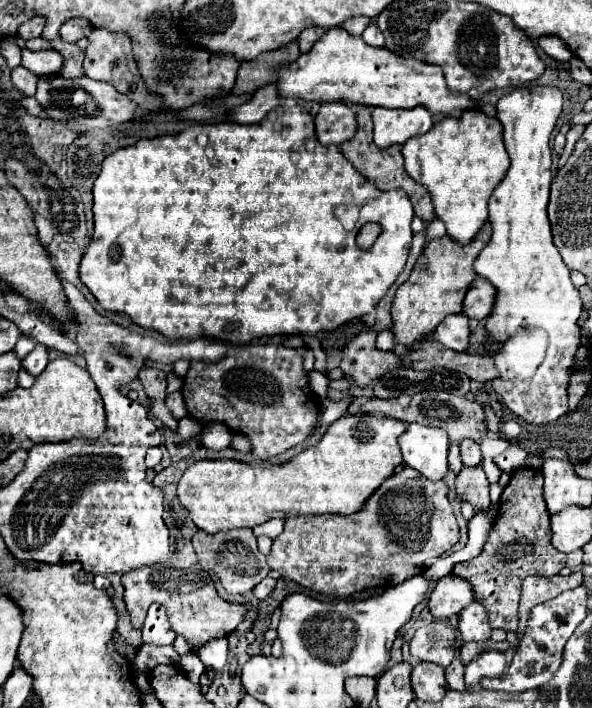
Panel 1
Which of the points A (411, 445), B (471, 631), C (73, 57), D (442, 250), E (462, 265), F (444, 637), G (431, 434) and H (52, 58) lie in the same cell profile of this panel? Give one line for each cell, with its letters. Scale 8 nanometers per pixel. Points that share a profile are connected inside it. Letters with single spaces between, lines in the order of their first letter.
A G
B
C
D E
F
H

